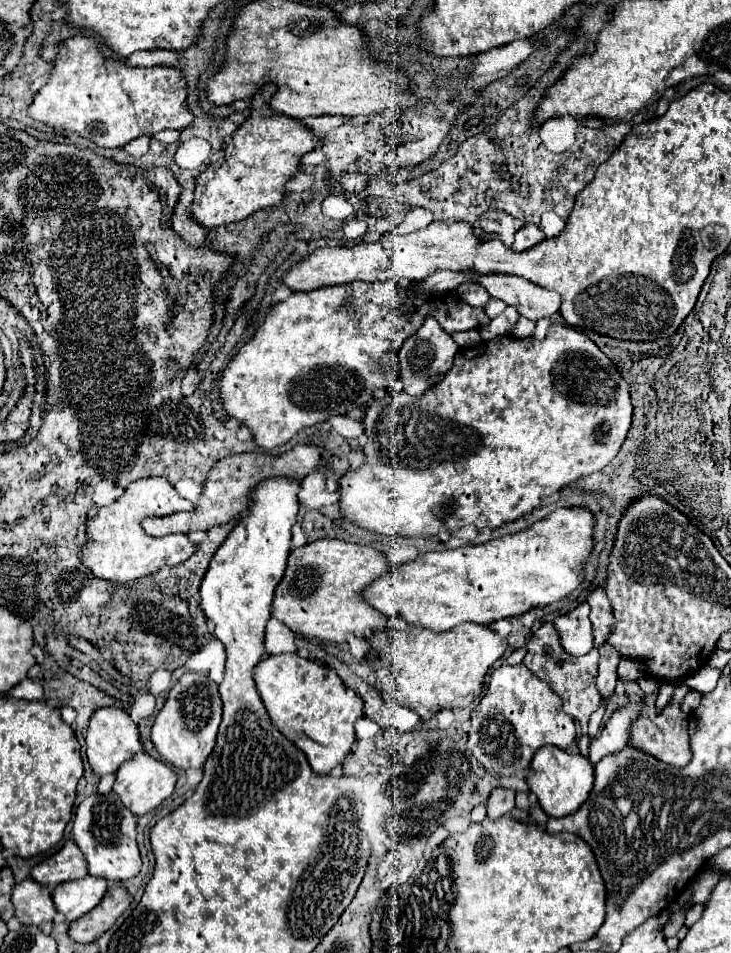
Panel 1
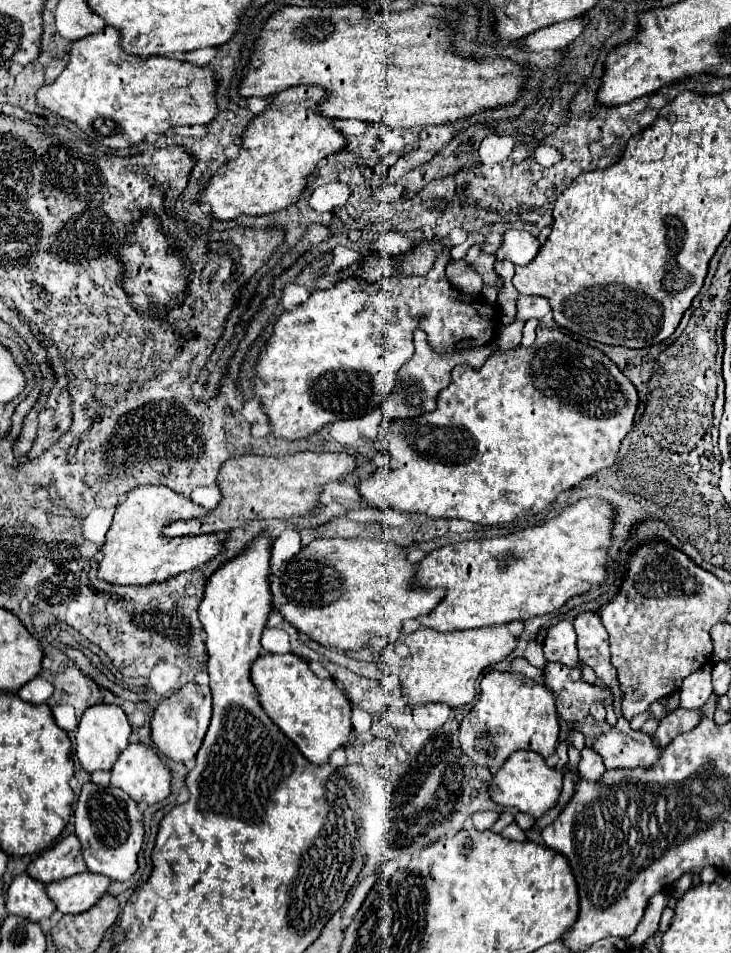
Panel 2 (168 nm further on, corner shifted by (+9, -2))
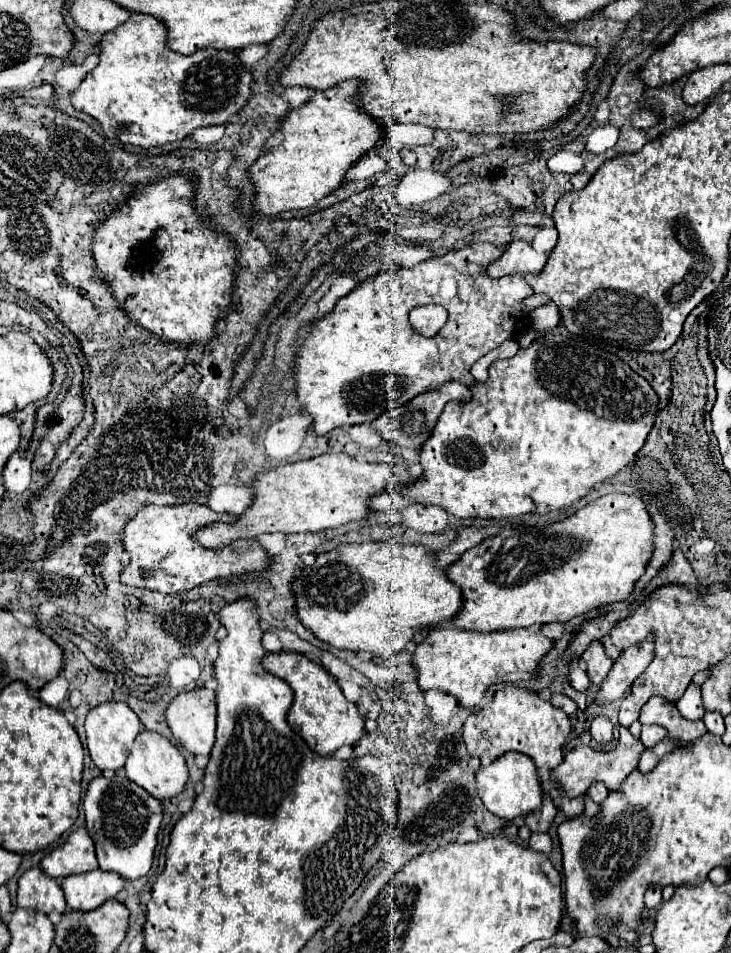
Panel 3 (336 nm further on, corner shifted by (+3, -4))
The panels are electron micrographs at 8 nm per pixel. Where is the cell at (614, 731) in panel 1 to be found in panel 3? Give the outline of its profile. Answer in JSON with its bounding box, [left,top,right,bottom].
[588,782,608,804]

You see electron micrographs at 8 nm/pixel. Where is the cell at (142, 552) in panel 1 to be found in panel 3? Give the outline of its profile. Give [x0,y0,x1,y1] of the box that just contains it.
[120,502,268,596]

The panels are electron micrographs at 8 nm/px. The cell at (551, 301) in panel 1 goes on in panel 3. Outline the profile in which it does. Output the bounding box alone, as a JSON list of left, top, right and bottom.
[530,302,560,332]

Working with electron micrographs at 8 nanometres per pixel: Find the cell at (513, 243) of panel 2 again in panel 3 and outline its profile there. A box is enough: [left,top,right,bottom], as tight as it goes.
[488,240,548,278]

